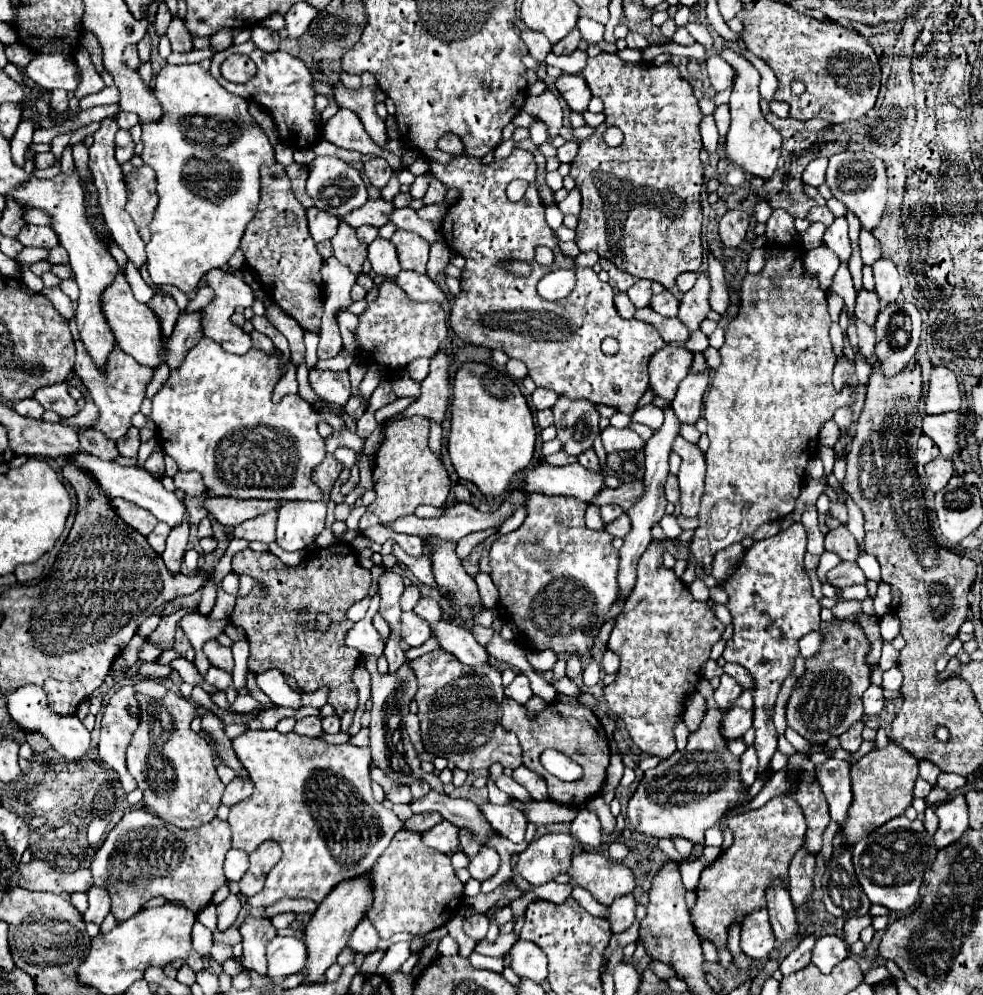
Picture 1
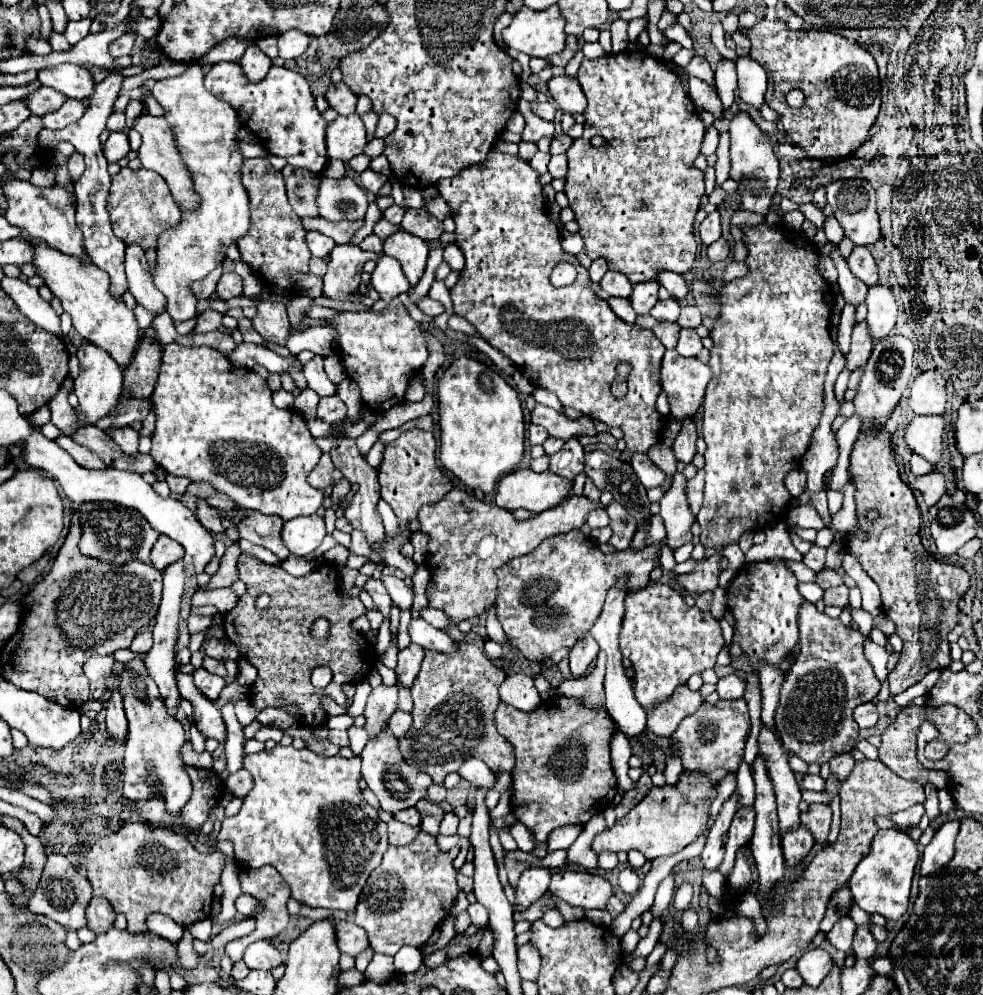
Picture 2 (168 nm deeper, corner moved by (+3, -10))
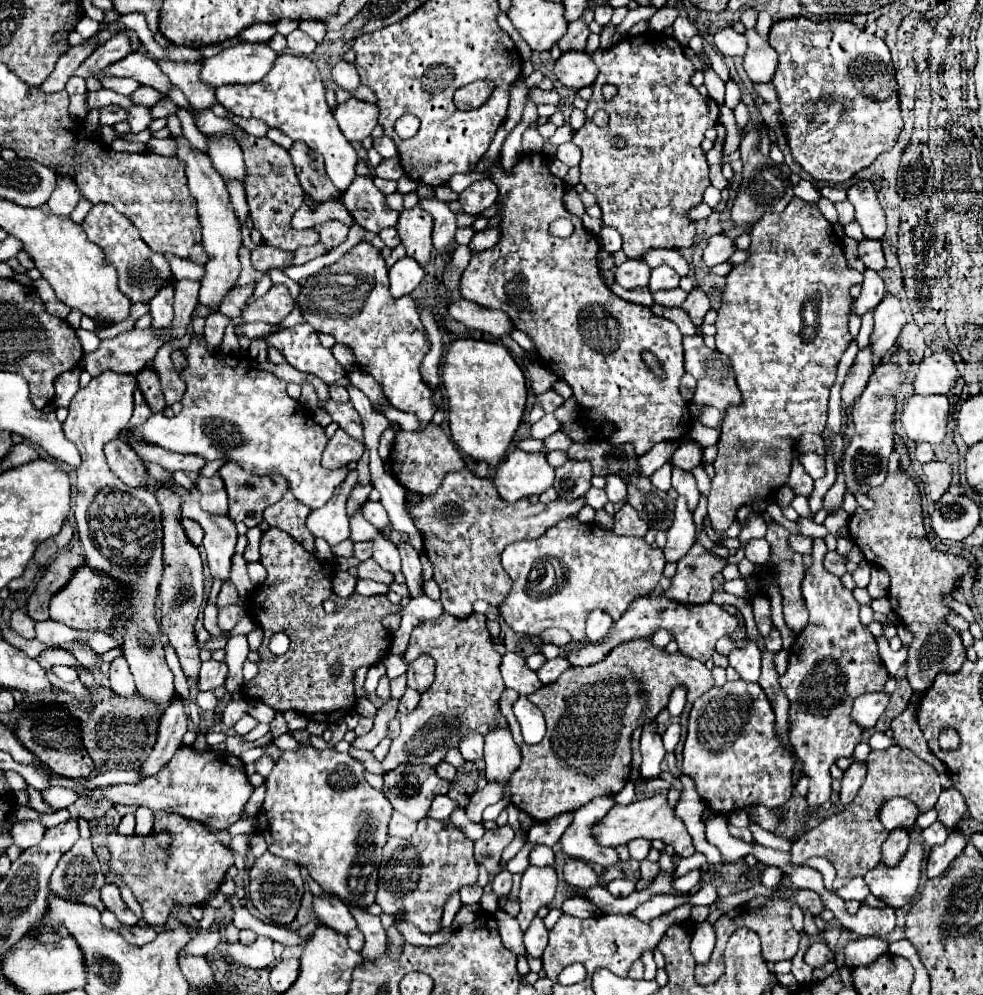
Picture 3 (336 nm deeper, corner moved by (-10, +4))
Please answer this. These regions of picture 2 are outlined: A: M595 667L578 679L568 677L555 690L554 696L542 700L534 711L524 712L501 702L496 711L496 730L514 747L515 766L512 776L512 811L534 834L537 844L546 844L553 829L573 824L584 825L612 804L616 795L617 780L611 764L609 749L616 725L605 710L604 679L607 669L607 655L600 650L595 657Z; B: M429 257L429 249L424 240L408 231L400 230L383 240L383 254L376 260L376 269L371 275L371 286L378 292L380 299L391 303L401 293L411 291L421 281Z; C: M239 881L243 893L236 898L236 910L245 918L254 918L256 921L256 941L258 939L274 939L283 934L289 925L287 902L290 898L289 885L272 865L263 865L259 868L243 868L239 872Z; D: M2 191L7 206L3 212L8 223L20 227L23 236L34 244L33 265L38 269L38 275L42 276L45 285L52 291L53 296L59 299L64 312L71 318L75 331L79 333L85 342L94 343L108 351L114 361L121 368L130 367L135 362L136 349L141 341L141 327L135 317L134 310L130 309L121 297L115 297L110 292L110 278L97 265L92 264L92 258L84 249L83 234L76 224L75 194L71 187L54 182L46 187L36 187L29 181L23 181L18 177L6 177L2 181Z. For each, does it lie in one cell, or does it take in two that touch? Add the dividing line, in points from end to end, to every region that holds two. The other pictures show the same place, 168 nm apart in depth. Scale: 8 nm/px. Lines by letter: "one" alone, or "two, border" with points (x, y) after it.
A: two, border (554, 694), (578, 700), (594, 710), (604, 710)
B: two, border (383, 254), (392, 256), (399, 263), (403, 275), (411, 287)
C: two, border (243, 893), (251, 894), (262, 906), (262, 909), (253, 917)
D: two, border (25, 236), (40, 239), (52, 249), (74, 255), (83, 264), (91, 264)

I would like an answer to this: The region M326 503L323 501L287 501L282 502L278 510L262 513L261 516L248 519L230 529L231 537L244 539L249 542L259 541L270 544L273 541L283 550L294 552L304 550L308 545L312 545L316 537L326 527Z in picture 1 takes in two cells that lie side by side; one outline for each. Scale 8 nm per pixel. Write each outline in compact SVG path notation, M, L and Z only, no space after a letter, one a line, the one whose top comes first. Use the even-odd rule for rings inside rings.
M287 501L278 508L276 542L283 550L294 552L312 545L326 527L323 501Z
M278 510L262 513L261 516L243 521L243 523L239 523L239 525L230 529L231 537L244 539L249 542L273 543L273 541L276 541L277 519Z

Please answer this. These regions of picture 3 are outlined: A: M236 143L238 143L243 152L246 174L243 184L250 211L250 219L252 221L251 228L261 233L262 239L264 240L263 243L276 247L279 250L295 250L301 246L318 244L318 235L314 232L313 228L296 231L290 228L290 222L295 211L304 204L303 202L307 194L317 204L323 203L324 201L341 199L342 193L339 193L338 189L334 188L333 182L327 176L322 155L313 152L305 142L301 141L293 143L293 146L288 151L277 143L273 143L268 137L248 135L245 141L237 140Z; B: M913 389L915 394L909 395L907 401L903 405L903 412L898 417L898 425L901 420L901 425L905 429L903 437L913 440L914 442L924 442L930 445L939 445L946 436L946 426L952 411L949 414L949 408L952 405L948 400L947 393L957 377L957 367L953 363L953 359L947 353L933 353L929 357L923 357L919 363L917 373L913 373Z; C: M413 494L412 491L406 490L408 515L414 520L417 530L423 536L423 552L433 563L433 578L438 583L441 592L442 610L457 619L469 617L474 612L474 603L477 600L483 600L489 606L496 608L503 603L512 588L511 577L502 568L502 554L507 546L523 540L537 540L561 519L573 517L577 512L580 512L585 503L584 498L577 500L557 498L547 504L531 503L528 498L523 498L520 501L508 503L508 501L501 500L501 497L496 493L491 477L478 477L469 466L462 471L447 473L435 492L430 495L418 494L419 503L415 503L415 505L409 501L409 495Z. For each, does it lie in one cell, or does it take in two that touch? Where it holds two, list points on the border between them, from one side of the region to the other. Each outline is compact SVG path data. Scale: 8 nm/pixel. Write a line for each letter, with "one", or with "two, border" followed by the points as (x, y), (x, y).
A: two, border (288, 151), (296, 177), (306, 194)
B: two, border (915, 392), (919, 394), (940, 393), (944, 395)
C: one

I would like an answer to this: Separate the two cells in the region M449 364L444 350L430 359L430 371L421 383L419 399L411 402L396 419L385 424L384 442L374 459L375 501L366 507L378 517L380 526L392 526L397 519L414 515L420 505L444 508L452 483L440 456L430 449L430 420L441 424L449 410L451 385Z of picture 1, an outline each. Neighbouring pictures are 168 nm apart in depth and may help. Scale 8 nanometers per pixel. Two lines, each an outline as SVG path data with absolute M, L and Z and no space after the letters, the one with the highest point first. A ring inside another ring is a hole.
M444 350L438 351L430 359L430 371L421 383L419 399L411 402L411 405L397 417L425 416L427 420L441 424L445 413L449 410L451 400L449 368Z
M405 416L386 422L384 442L374 459L375 501L366 507L378 517L380 526L392 526L397 519L414 515L420 505L444 508L452 483L440 456L430 449L430 420Z

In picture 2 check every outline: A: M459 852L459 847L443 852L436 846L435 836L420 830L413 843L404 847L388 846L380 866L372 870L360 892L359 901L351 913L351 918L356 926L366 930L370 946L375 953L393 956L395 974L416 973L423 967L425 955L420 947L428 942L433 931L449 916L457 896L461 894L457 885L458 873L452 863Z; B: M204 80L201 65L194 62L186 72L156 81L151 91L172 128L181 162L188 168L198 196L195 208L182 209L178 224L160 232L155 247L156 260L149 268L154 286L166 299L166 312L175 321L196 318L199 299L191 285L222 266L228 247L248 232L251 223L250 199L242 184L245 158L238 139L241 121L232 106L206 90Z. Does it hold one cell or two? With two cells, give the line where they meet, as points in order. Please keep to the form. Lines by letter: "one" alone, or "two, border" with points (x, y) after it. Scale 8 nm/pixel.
A: two, border (419, 948), (413, 945), (405, 945), (392, 955)
B: one

